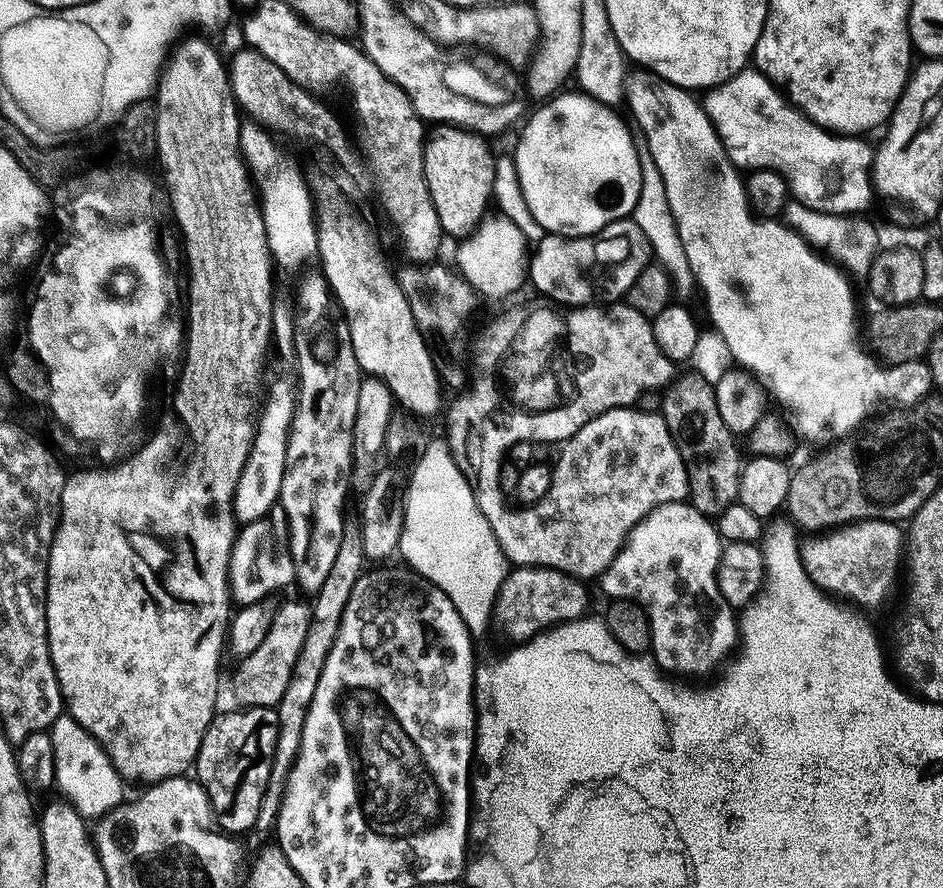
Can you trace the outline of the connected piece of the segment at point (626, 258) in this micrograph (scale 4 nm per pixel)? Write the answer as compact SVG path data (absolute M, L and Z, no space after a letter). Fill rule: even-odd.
M631 218L610 222L601 232L593 236L553 236L541 235L540 245L530 256L530 284L533 284L544 296L549 296L549 301L560 306L588 306L595 302L600 306L607 306L621 298L627 297L630 286L653 263L652 247L642 234L642 226L638 226Z

